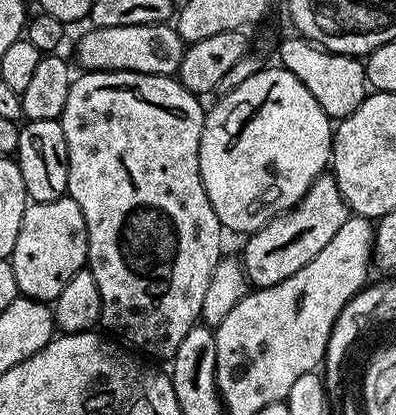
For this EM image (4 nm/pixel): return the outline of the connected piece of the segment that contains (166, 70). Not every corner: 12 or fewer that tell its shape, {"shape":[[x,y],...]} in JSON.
{"shape":[[175,25],[88,28],[81,71],[175,75],[186,43]]}

